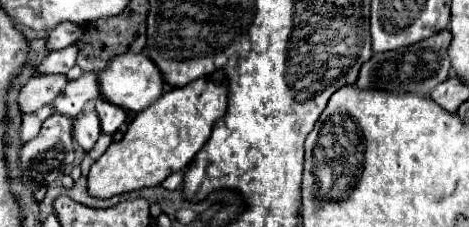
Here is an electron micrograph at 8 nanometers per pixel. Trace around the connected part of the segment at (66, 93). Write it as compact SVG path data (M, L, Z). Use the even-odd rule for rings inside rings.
M82 73L78 79L68 81L68 85L62 89L62 95L58 95L58 99L50 103L50 107L56 115L76 117L84 109L84 103L98 99L98 95L98 79L94 77L94 73Z

